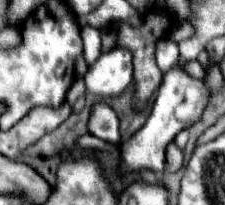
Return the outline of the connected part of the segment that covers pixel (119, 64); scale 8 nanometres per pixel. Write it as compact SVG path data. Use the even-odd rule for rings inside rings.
M114 48L102 54L86 72L86 90L92 96L114 98L120 96L132 82L132 56L126 48Z

